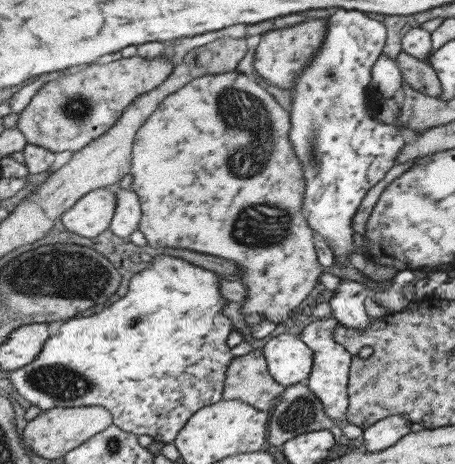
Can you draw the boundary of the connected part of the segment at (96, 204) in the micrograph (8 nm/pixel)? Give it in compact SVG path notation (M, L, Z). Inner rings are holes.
M99 188L79 197L59 219L63 227L81 237L94 238L108 229L113 217L115 202L114 188Z

